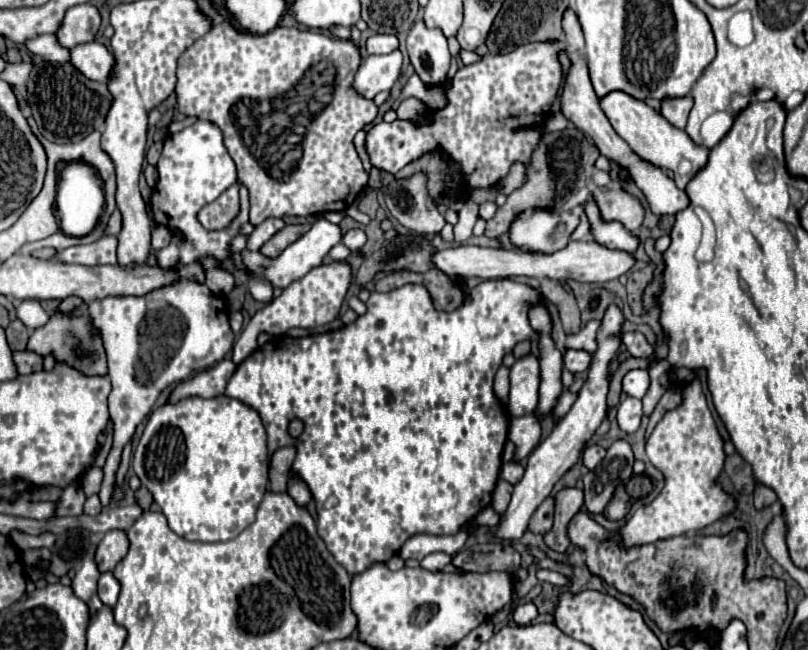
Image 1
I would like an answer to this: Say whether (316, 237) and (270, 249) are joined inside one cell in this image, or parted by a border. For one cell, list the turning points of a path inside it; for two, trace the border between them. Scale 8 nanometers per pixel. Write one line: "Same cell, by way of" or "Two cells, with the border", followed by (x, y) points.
Two cells, with the border (260, 250), (268, 257), (277, 257), (288, 245), (295, 243), (304, 233), (307, 233), (311, 229), (311, 223)

